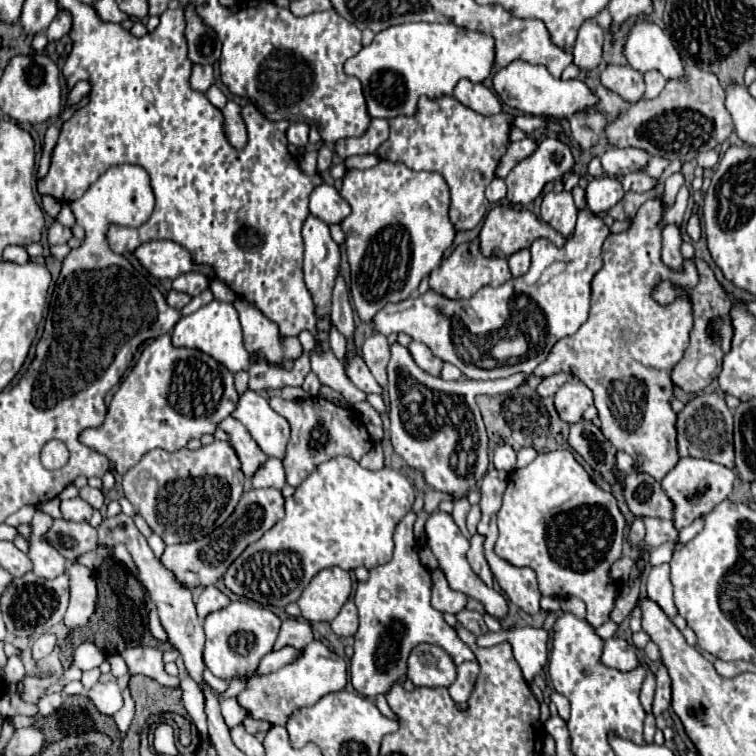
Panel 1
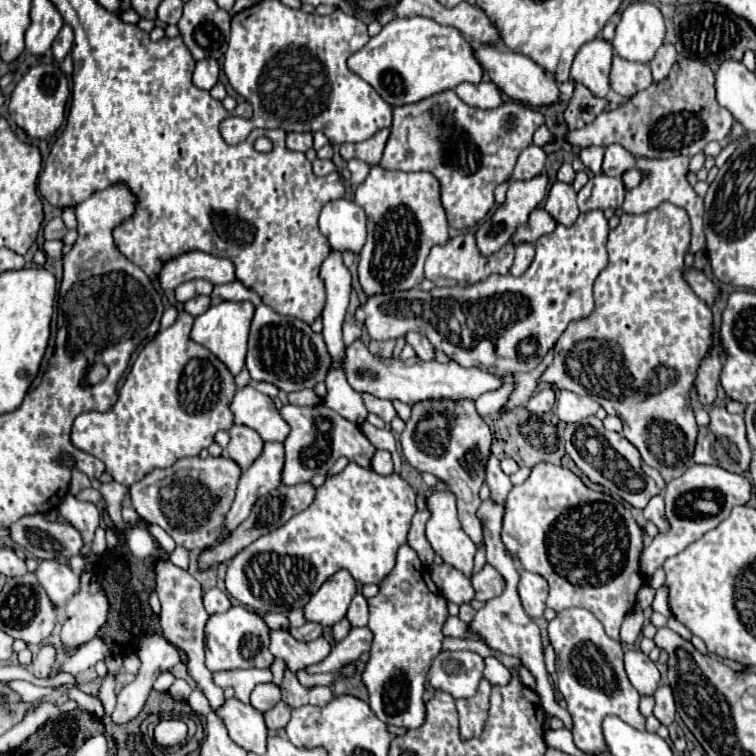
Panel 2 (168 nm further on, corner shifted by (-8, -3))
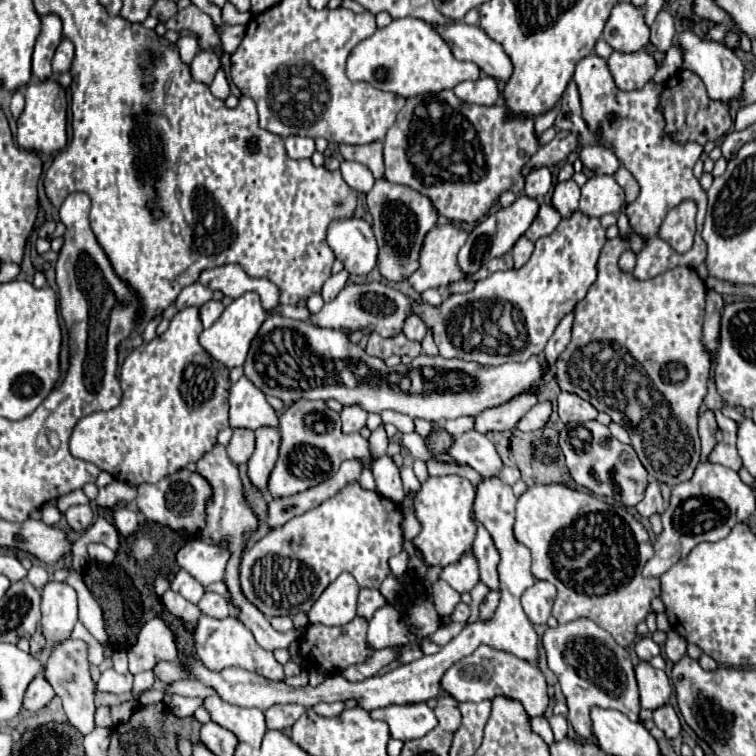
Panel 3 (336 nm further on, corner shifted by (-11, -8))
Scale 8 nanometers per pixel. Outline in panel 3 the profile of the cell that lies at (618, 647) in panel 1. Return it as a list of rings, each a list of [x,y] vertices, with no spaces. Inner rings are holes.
[[[640,662],[636,666],[636,680],[640,688],[642,708],[656,710],[670,702],[672,688],[670,688],[670,680],[664,670],[656,670],[648,662]]]

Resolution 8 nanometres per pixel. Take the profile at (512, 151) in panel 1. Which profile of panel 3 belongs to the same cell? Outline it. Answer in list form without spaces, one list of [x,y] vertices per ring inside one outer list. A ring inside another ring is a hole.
[[[540,168],[540,170],[530,172],[526,176],[526,190],[524,190],[524,194],[528,198],[538,200],[538,198],[542,198],[550,190],[550,186],[552,186],[552,182],[550,182],[550,170],[548,168]]]

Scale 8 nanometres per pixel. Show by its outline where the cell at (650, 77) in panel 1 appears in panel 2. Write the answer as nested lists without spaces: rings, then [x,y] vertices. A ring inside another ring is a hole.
[[[665,43],[665,47],[661,47],[661,51],[657,51],[657,59],[653,59],[653,63],[649,63],[653,79],[663,81],[669,75],[673,63],[675,63],[675,47],[671,43]]]

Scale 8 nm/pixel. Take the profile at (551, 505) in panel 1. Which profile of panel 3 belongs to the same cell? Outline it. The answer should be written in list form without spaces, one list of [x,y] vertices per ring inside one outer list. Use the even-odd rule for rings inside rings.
[[[536,484],[518,498],[514,536],[532,552],[534,578],[548,580],[558,588],[552,616],[560,624],[590,618],[600,628],[610,632],[616,644],[624,648],[636,640],[636,626],[646,620],[652,612],[652,600],[660,596],[660,580],[642,576],[644,564],[654,556],[650,536],[624,506],[610,506],[592,494],[570,490],[562,484]]]

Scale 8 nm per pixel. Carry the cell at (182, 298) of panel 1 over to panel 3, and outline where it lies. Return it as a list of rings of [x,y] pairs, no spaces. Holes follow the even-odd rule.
[[[210,300],[208,304],[204,304],[204,306],[200,308],[200,320],[202,320],[204,328],[210,328],[210,326],[220,318],[222,312],[224,312],[224,304],[222,304],[222,302]]]

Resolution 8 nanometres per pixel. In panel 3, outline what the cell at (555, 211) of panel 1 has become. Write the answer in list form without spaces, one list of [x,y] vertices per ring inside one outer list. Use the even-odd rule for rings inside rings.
[[[574,180],[558,182],[554,186],[552,206],[562,214],[562,218],[568,218],[572,212],[578,210],[578,200],[580,200],[580,186]]]

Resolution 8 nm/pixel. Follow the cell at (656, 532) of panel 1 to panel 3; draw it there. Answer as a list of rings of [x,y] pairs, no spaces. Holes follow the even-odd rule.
[[[650,478],[650,484],[648,484],[648,488],[646,488],[646,494],[644,494],[644,498],[636,504],[636,510],[638,510],[638,514],[644,516],[644,518],[650,518],[650,516],[656,514],[656,512],[662,514],[662,510],[664,510],[664,500],[662,500],[662,494],[660,494],[660,484],[658,484],[654,478]]]

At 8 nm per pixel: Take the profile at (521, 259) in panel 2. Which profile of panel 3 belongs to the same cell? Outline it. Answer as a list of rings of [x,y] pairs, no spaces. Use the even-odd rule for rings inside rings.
[[[520,236],[520,238],[518,238],[518,242],[516,242],[514,248],[512,248],[514,268],[522,268],[522,266],[528,262],[528,258],[532,256],[532,248],[534,248],[534,244],[532,244],[526,236]]]

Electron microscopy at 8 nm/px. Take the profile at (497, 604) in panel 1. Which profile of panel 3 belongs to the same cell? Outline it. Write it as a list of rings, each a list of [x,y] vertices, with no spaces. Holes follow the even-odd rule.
[[[444,476],[444,478],[428,478],[414,498],[414,514],[420,522],[420,532],[412,540],[414,548],[422,554],[426,566],[448,566],[472,546],[476,536],[476,524],[472,518],[474,506],[474,486],[470,480],[460,476]]]

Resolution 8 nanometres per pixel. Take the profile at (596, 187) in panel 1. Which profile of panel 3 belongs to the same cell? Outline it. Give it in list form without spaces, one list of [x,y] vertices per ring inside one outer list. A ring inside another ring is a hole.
[[[592,176],[582,186],[580,212],[586,216],[604,216],[608,212],[620,212],[624,204],[624,190],[612,176]]]

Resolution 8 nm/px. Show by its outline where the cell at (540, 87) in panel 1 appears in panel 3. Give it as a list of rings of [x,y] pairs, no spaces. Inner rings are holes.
[[[452,22],[434,28],[458,60],[474,62],[480,70],[484,70],[484,74],[492,78],[508,80],[512,74],[512,62],[508,60],[508,54],[480,26]]]

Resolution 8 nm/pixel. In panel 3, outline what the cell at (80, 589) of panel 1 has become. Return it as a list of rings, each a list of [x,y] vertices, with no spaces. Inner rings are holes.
[[[68,639],[60,648],[52,650],[46,664],[44,664],[44,678],[54,688],[56,696],[62,700],[64,710],[68,714],[70,724],[82,734],[90,734],[94,730],[94,682],[90,678],[90,662],[88,662],[88,648],[80,639]]]

